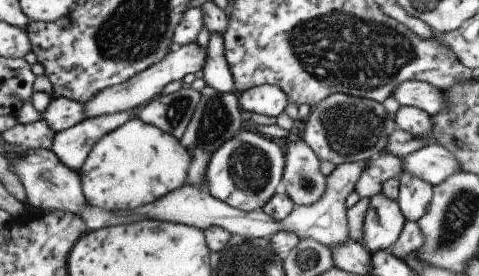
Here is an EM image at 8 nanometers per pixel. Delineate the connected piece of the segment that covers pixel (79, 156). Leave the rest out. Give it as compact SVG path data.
M132 110L87 118L72 128L56 132L50 150L66 168L78 173L92 147L104 135L125 125L131 118Z

